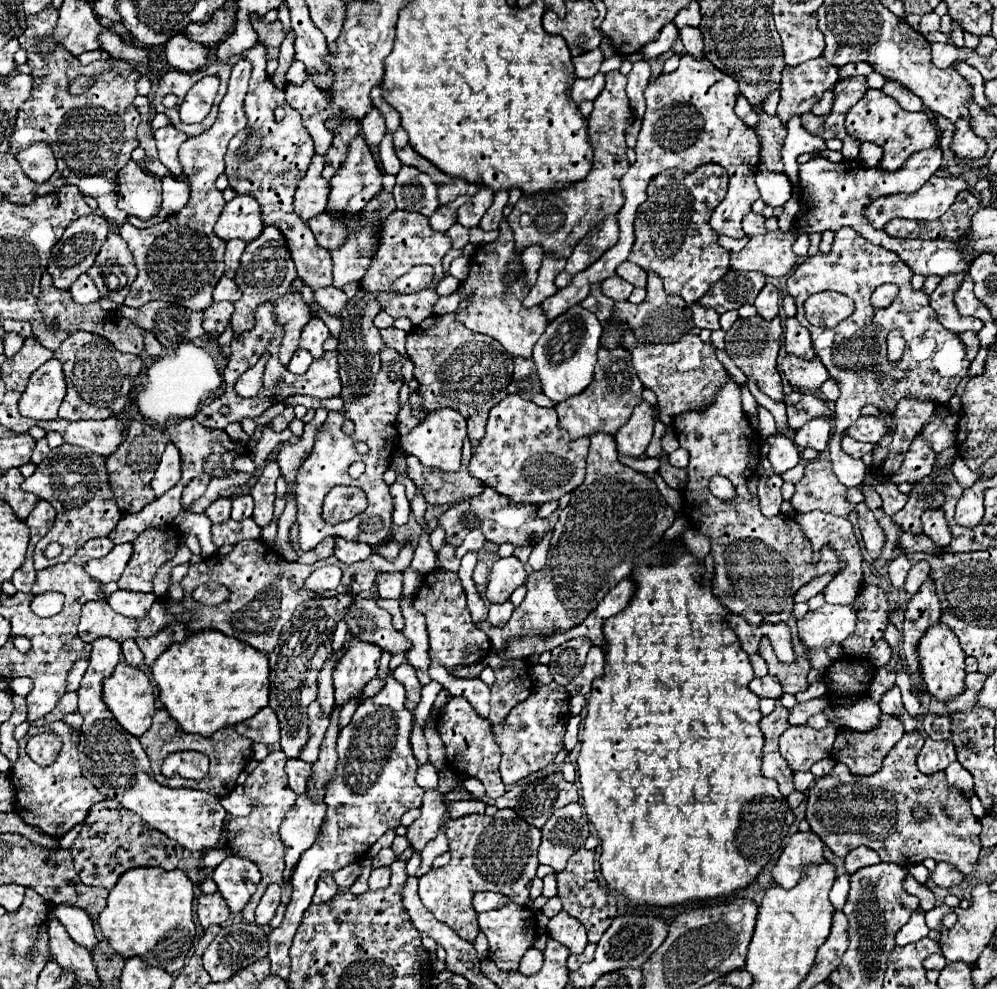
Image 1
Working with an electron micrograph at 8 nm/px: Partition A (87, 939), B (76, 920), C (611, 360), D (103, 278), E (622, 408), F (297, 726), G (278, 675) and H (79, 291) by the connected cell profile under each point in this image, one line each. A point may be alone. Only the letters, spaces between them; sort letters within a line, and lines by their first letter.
A B
C E
D
F G
H

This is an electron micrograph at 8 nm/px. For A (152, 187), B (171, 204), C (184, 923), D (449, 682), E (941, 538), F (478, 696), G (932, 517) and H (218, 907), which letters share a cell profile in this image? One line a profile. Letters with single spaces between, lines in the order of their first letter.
A
B
C
D F
E G
H

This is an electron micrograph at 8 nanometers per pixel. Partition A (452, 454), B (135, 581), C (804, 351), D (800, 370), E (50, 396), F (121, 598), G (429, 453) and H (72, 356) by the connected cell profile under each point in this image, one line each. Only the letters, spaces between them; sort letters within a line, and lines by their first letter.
A G
B
C
D
E
F
H

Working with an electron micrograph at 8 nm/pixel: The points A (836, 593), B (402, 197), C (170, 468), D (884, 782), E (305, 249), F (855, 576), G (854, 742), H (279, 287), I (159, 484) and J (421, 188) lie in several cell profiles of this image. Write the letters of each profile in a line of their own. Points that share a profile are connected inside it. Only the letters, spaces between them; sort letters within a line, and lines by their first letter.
A F
B J
C I
D
E
G
H

